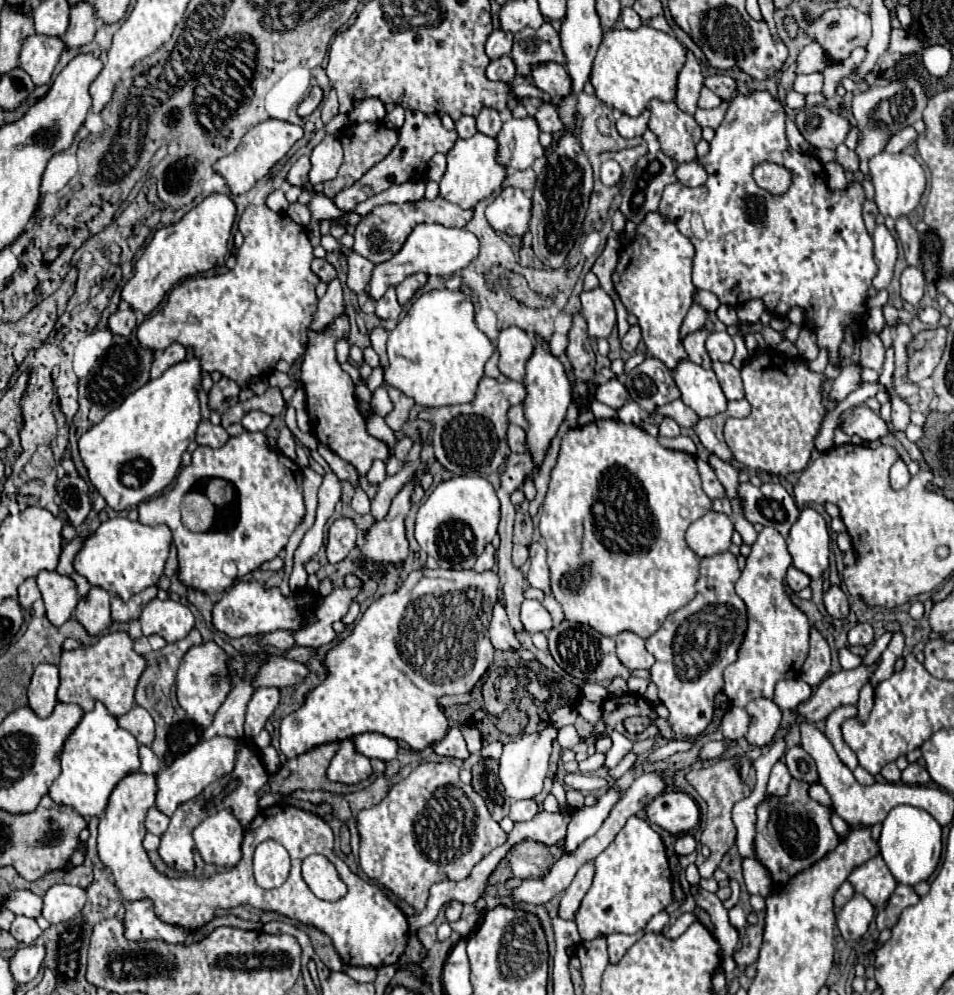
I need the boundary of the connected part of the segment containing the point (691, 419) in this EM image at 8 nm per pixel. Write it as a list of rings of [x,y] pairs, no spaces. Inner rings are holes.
[[[674,400],[670,404],[664,404],[658,408],[660,410],[660,416],[670,416],[674,418],[680,426],[686,426],[686,428],[692,428],[694,422],[698,420],[698,416],[682,402],[682,400]]]

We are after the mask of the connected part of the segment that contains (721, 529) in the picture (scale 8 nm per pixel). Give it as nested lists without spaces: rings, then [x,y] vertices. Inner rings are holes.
[[[710,510],[698,522],[694,522],[686,532],[686,544],[700,556],[716,556],[728,552],[732,544],[734,524],[726,514],[718,514]]]

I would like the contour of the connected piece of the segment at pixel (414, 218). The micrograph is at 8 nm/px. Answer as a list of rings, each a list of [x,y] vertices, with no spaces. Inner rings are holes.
[[[376,206],[356,226],[356,242],[352,250],[368,258],[372,264],[384,262],[402,248],[410,230],[424,220],[436,222],[436,212],[384,212],[384,208]]]

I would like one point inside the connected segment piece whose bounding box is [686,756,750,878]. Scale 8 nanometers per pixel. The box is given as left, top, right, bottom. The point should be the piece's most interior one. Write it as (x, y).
(719, 783)

